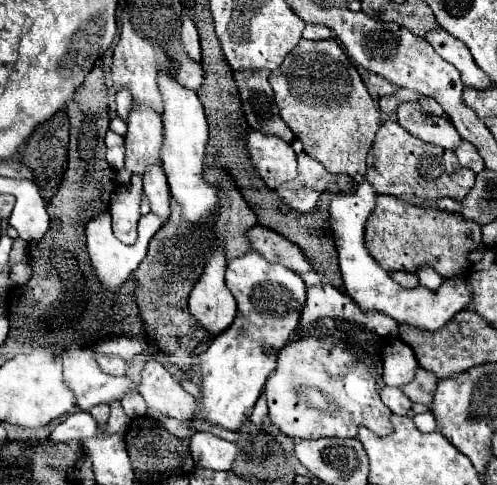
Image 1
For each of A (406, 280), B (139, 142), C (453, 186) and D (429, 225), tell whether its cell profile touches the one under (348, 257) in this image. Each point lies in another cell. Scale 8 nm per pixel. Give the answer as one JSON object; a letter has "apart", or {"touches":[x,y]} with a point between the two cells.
{"A":{"touches":[402,285]},"B":"apart","C":{"touches":[372,185]},"D":{"touches":[364,242]}}

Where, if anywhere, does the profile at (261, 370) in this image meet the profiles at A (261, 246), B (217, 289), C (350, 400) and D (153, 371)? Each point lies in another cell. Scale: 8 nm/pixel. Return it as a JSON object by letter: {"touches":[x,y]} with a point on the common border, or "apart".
{"A":{"touches":[274,262]},"B":{"touches":[234,299]},"C":{"touches":[275,362]},"D":{"touches":[191,409]}}

